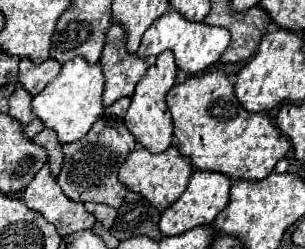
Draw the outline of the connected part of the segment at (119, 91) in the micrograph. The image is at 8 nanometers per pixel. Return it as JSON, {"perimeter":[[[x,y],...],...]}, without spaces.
{"perimeter":[[[119,24],[109,26],[99,64],[105,76],[103,108],[109,108],[109,104],[123,96],[131,96],[147,72],[147,60],[125,50],[125,30]]]}

